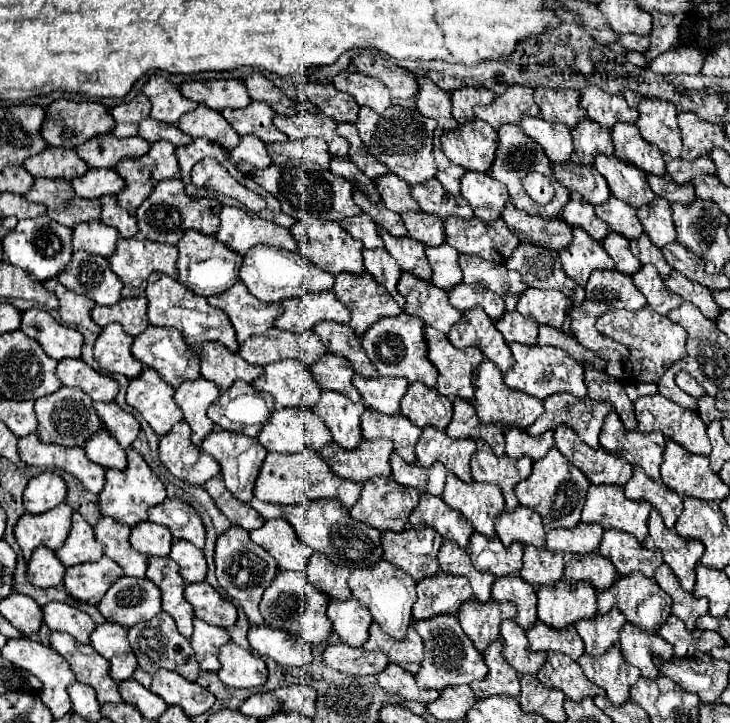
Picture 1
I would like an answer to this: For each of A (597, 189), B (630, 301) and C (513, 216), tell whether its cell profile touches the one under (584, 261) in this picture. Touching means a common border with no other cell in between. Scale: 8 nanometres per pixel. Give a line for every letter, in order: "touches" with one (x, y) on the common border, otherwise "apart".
A: apart
B: touches (597, 270)
C: touches (570, 243)

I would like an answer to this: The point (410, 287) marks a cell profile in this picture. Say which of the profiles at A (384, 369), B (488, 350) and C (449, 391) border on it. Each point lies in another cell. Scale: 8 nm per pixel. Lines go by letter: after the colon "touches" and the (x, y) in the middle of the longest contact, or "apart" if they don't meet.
A: touches (417, 317)
B: touches (455, 323)
C: touches (436, 329)

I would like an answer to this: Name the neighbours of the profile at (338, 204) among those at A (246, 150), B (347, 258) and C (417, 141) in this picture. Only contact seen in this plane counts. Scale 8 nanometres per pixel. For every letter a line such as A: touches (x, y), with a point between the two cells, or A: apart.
A: touches (261, 169)
B: touches (308, 214)
C: apart

